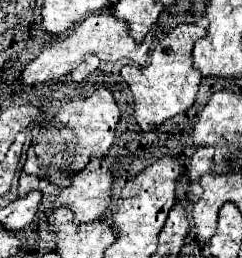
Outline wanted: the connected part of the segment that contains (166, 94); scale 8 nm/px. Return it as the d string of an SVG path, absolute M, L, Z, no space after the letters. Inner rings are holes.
M177 25L171 33L153 49L151 63L145 67L125 65L121 69L121 77L129 85L135 99L135 121L141 131L151 131L159 127L163 121L175 117L177 113L187 111L197 95L201 73L193 67L193 45L197 39L205 35L203 27L197 25Z

